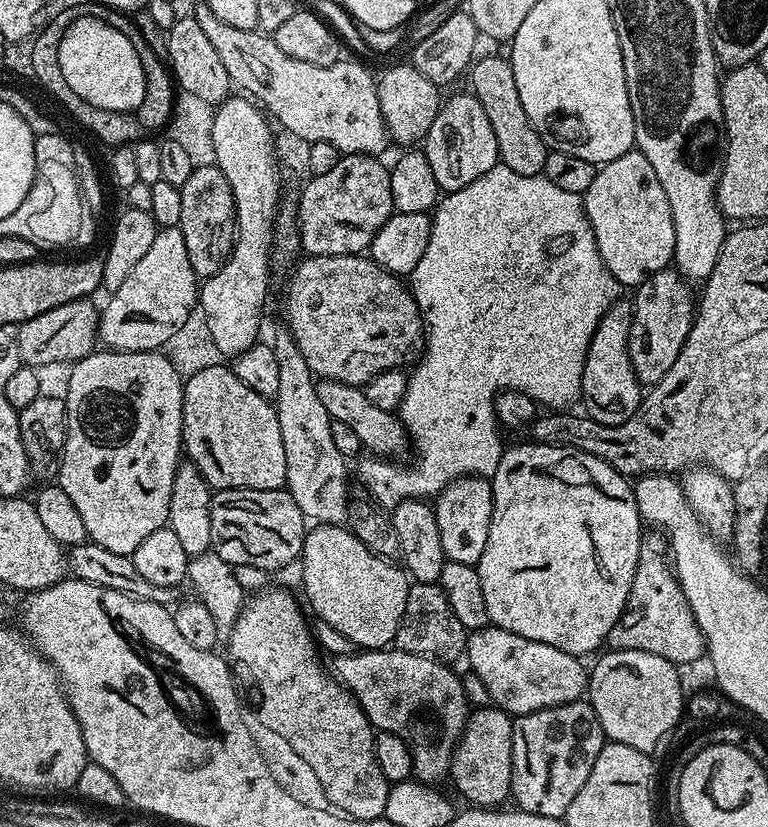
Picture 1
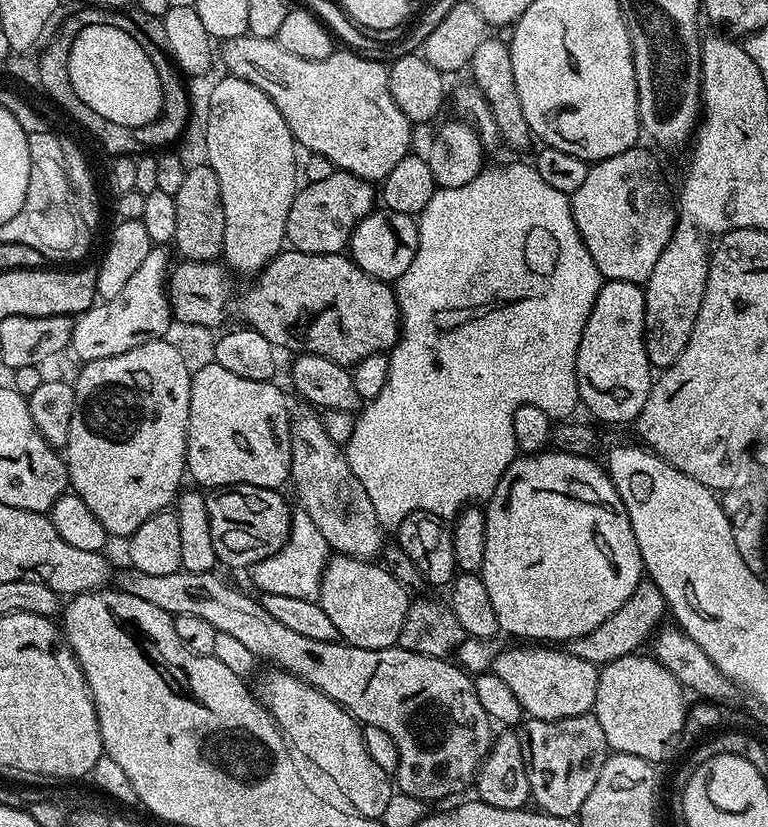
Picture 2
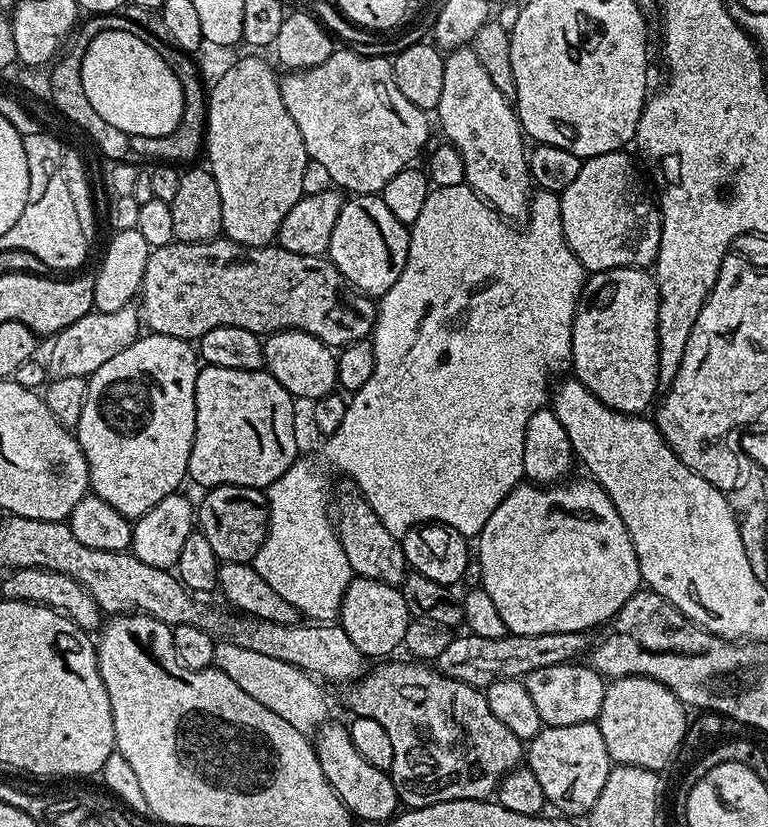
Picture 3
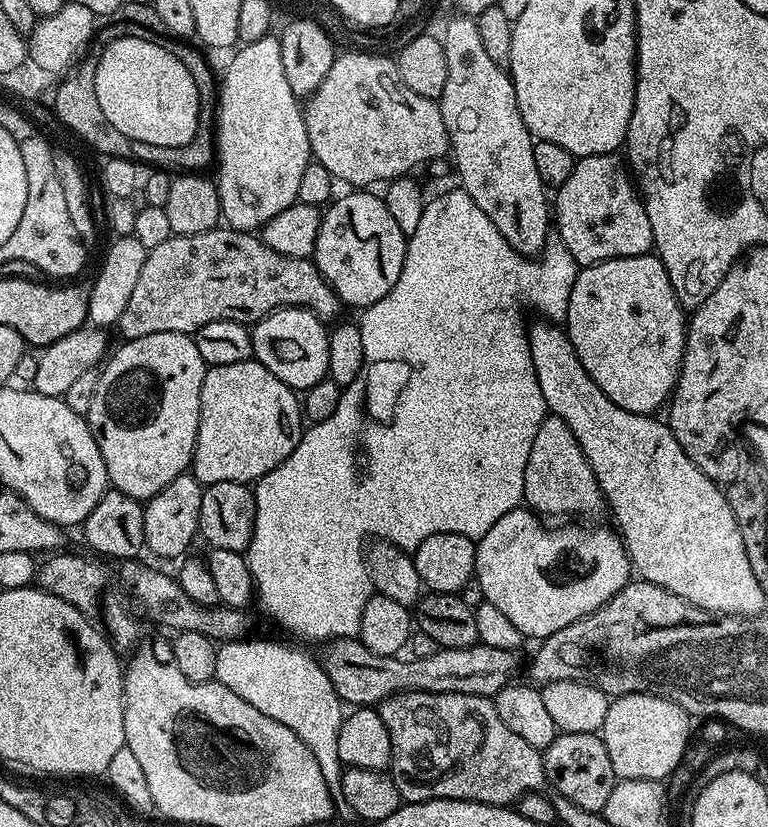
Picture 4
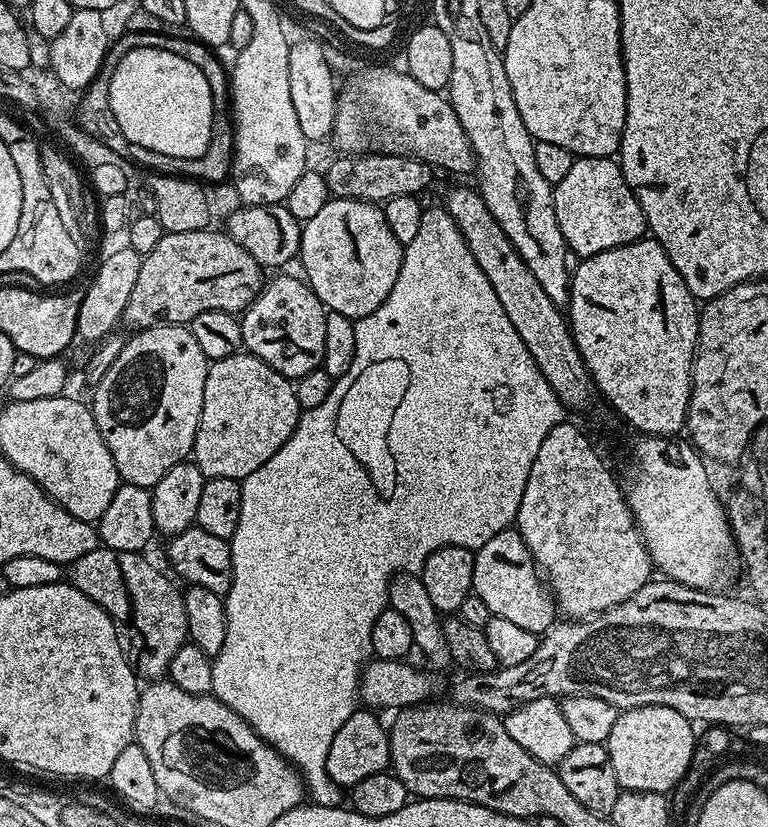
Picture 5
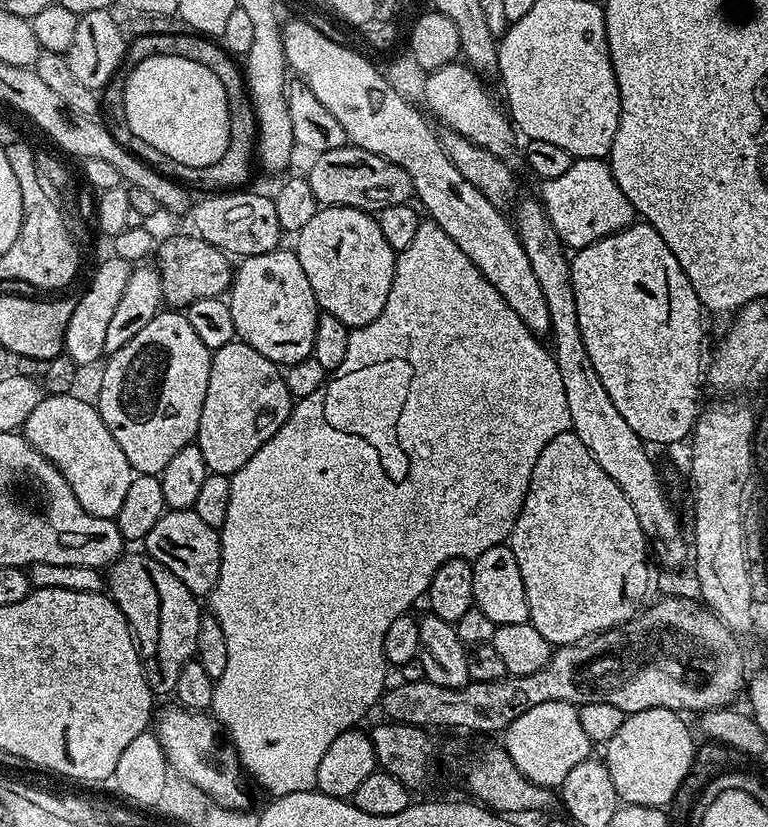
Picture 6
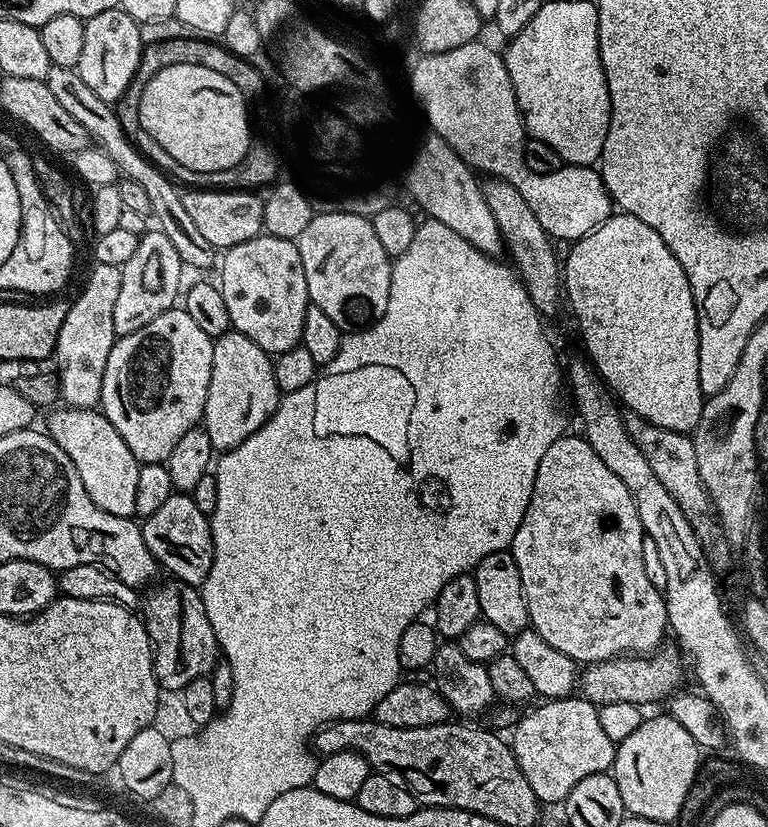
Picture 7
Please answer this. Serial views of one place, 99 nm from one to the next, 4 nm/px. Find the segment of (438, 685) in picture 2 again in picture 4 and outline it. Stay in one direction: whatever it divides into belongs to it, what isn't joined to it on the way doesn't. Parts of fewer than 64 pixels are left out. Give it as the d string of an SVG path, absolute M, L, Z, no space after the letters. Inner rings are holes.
M399 692L381 702L378 711L382 722L386 722L386 730L390 730L390 746L392 747L390 775L396 784L396 789L400 792L401 801L421 804L427 800L473 800L479 804L512 806L529 792L540 792L545 787L543 755L534 746L530 746L530 742L518 738L518 734L514 734L514 730L510 730L510 726L506 726L506 722L498 718L495 703L487 696L471 696L457 692Z

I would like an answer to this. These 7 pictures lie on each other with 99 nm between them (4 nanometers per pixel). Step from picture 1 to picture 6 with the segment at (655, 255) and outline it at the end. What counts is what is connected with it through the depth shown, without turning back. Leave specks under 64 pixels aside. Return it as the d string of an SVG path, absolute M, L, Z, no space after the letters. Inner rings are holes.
M573 159L570 170L566 170L562 178L543 181L539 186L538 199L544 205L554 230L558 230L560 240L569 249L590 246L610 234L629 228L637 219L630 198L622 194L622 186L618 186L614 178L611 163L603 159Z

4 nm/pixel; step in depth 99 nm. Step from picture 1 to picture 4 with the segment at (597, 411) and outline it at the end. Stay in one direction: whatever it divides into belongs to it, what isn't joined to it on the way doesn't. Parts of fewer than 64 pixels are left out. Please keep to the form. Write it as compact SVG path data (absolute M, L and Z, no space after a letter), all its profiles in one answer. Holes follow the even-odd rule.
M659 256L610 258L606 262L581 267L570 290L566 331L582 366L586 366L586 374L594 378L598 390L602 390L614 406L643 416L659 413L659 408L661 411L665 407L684 361L686 312Z

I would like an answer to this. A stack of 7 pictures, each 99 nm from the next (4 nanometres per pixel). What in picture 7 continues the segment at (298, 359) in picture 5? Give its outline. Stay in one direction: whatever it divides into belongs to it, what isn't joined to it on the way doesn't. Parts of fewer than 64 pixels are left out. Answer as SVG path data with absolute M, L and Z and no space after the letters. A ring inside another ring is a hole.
M267 234L255 236L227 249L219 268L218 287L235 331L246 334L250 342L269 354L301 347L310 301L306 270L302 270L302 254L298 254L296 241Z

